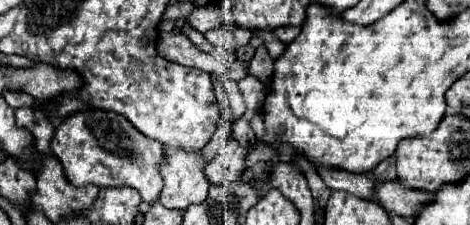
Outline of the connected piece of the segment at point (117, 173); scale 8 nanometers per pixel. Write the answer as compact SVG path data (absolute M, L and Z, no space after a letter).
M84 111L70 115L58 125L52 151L60 159L68 181L76 187L132 187L140 193L140 199L154 203L162 191L162 177L158 173L166 151L162 143L138 133L124 117L110 111Z

